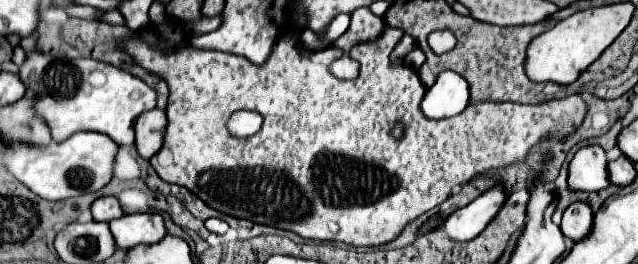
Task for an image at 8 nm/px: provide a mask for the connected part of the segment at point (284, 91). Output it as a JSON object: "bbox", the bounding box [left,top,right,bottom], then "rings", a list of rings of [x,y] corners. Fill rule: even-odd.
{"bbox":[123,18,587,246],"rings":[[[169,18],[163,26],[153,26],[153,30],[161,40],[173,42],[175,52],[159,54],[159,50],[147,46],[139,34],[125,42],[123,48],[145,70],[163,74],[169,84],[169,104],[165,110],[169,124],[163,146],[171,152],[173,160],[169,166],[161,166],[157,156],[153,156],[151,166],[155,172],[171,184],[185,186],[223,214],[257,224],[271,224],[311,240],[335,240],[353,246],[387,244],[397,238],[413,218],[443,204],[455,186],[463,186],[477,176],[487,174],[491,168],[505,168],[527,160],[529,150],[543,140],[565,142],[583,124],[587,114],[587,102],[579,94],[573,94],[537,106],[479,100],[469,102],[457,116],[431,120],[419,110],[426,88],[417,71],[403,60],[397,60],[395,64],[389,58],[403,38],[403,30],[391,26],[385,26],[375,40],[375,48],[373,40],[359,42],[351,48],[349,56],[361,64],[355,80],[339,80],[329,72],[331,62],[343,56],[343,50],[337,46],[309,54],[299,42],[293,44],[281,36],[273,46],[267,64],[253,66],[247,58],[235,54],[189,46],[187,32],[175,18]],[[235,110],[259,112],[263,116],[263,128],[251,138],[233,138],[225,124]],[[395,122],[405,126],[403,140],[395,140],[389,134]]]}

